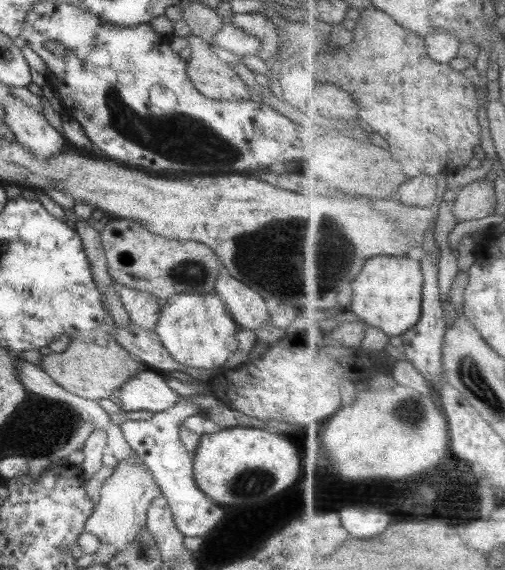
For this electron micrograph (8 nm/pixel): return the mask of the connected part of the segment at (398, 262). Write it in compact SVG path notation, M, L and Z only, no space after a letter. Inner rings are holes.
M381 255L369 260L359 280L355 280L355 298L347 298L351 317L361 316L359 319L367 320L391 336L404 335L423 318L425 284L423 263L410 255Z

